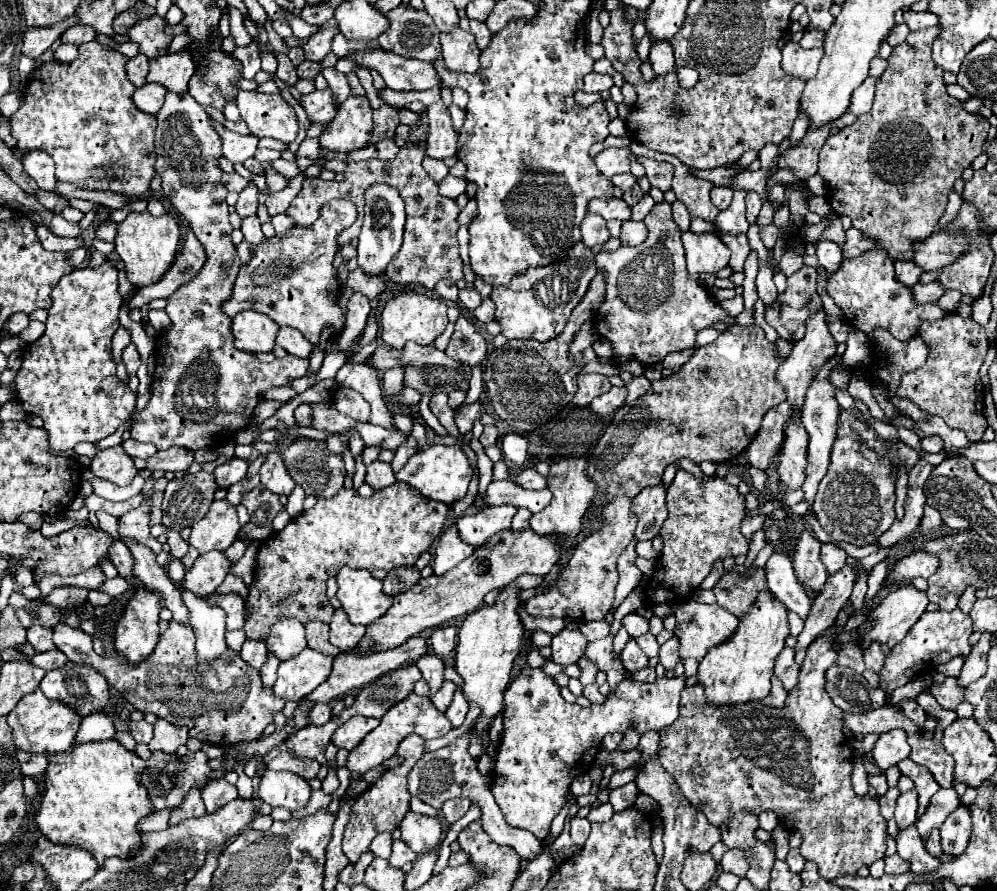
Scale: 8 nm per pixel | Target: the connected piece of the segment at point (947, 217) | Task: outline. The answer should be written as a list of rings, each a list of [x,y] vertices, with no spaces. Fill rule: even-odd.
[[[953,189],[948,197],[948,204],[943,216],[939,220],[939,225],[943,228],[947,223],[952,221],[963,204],[962,197],[957,194]]]

